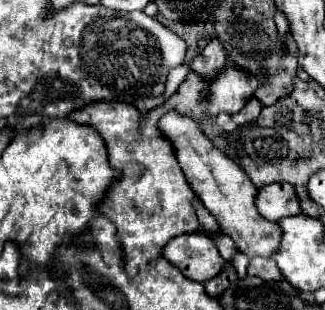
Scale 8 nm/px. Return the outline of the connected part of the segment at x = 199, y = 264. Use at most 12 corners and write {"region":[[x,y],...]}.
{"region":[[182,234],[164,258],[186,278],[206,282],[226,266],[204,234]]}

